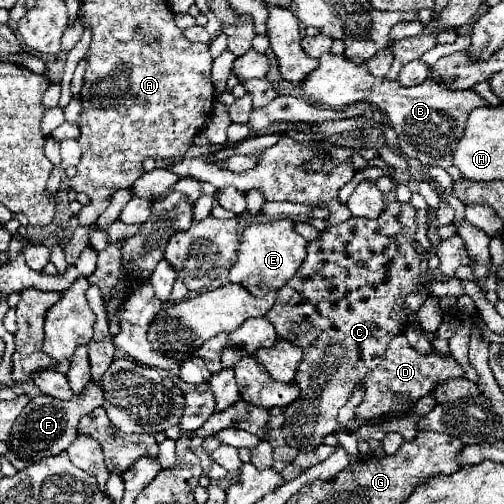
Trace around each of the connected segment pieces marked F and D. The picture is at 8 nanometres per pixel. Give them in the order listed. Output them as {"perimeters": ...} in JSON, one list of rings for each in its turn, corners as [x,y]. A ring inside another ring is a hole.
{"perimeters":[[[[88,382],[84,392],[76,394],[68,402],[62,402],[58,398],[48,398],[48,396],[32,398],[28,402],[28,406],[22,410],[22,414],[18,416],[18,420],[10,432],[6,458],[10,460],[10,464],[16,470],[24,470],[26,466],[36,464],[46,456],[60,454],[74,442],[74,438],[78,434],[80,418],[88,416],[92,410],[100,408],[102,404],[104,404],[104,392],[102,392],[102,386],[96,382]]],[[[398,334],[388,344],[384,362],[380,362],[380,366],[376,366],[376,370],[370,370],[366,374],[366,378],[364,378],[366,396],[364,396],[364,402],[356,408],[356,416],[358,418],[374,418],[378,414],[382,416],[392,410],[404,410],[406,398],[410,402],[416,402],[416,400],[424,398],[434,386],[438,386],[446,380],[452,380],[452,378],[460,378],[460,376],[464,376],[464,370],[454,358],[444,358],[438,352],[420,354],[418,350],[414,350],[408,344],[408,340],[402,334]],[[398,396],[402,396],[404,400],[398,400]]]]}

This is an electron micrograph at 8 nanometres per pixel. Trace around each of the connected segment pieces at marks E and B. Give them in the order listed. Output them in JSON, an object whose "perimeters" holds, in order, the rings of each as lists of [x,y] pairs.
{"perimeters":[[[[274,220],[252,224],[242,232],[238,258],[230,268],[230,282],[242,284],[252,296],[264,296],[272,290],[280,290],[300,268],[306,258],[306,240],[296,234],[292,220]]],[[[324,54],[320,58],[320,66],[302,82],[302,90],[330,108],[342,108],[352,102],[370,102],[380,106],[380,110],[390,118],[390,126],[398,134],[398,148],[402,156],[414,158],[426,166],[452,166],[452,152],[456,150],[470,112],[478,106],[488,106],[474,90],[448,90],[434,80],[426,80],[420,86],[404,88],[398,82],[390,82],[384,78],[376,78],[368,72],[366,64],[356,66],[354,62],[346,62],[344,54]]]]}

